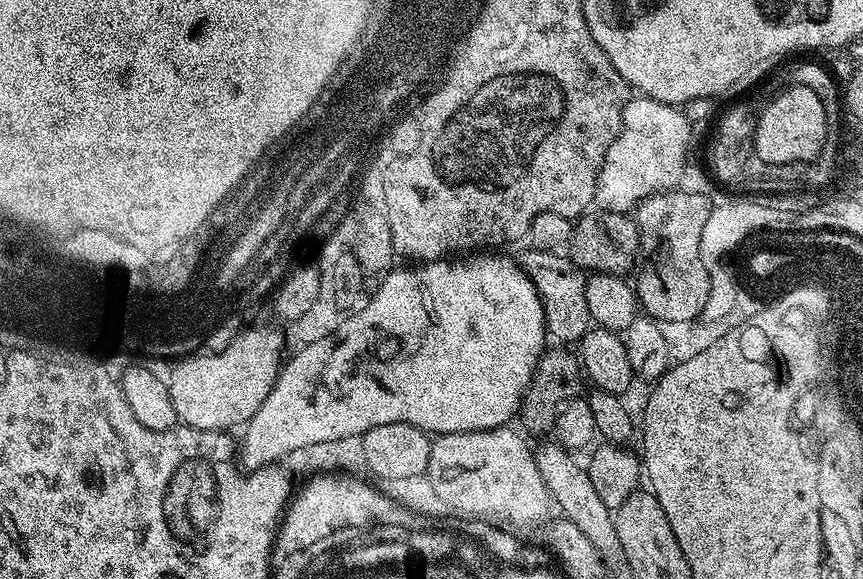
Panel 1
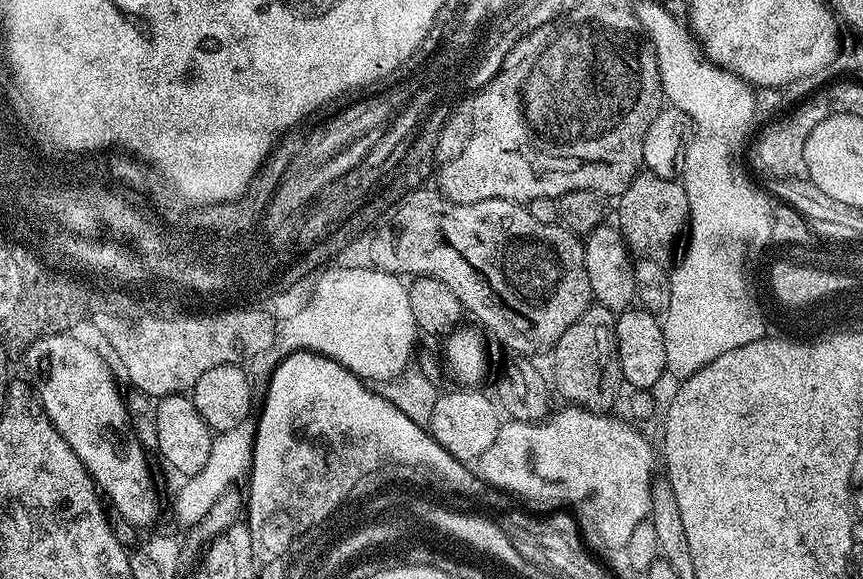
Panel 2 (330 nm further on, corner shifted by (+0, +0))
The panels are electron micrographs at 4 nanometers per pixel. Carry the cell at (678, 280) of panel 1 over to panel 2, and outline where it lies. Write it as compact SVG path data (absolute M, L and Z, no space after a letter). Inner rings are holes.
M644 170L637 173L616 204L616 226L623 234L624 242L641 257L650 258L666 251L685 231L690 220L689 199L683 185L676 180L664 179L653 172Z

